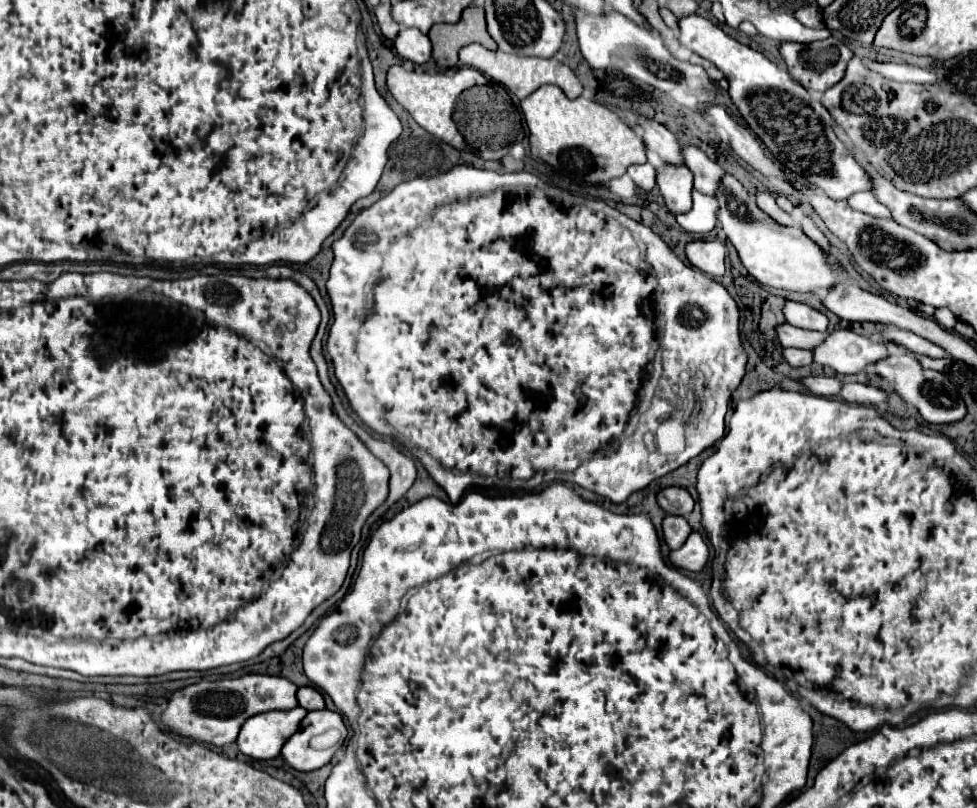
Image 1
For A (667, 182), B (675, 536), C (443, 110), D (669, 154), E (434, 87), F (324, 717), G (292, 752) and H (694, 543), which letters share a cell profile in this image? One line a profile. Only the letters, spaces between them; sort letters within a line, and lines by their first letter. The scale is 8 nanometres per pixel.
A
B
C E
D
F G
H

